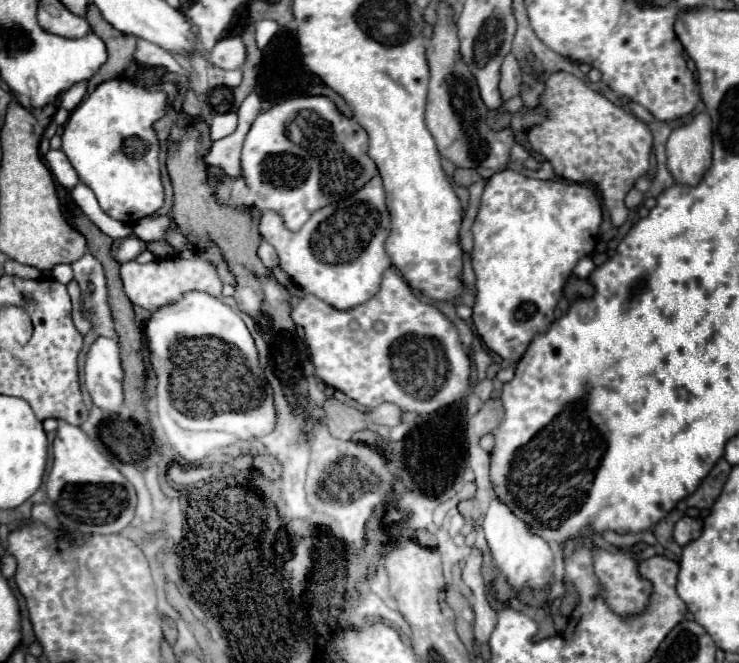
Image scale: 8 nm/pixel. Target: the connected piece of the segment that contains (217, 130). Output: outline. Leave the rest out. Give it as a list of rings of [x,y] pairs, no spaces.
[[[227,112],[227,114],[215,114],[213,120],[211,120],[211,140],[219,140],[219,138],[225,138],[227,134],[231,134],[237,126],[237,116],[235,112]]]

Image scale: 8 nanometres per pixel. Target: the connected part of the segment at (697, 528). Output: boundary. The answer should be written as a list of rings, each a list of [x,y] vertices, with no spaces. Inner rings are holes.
[[[689,516],[681,518],[677,524],[675,524],[675,530],[673,530],[673,538],[679,546],[685,546],[689,544],[691,540],[695,540],[697,536],[701,534],[701,522],[699,520],[693,520]]]

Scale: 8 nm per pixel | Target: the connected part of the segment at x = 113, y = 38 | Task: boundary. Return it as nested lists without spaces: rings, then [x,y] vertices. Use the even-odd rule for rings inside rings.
[[[91,4],[87,8],[87,14],[85,14],[91,30],[95,34],[99,34],[99,38],[103,38],[105,46],[107,46],[107,62],[99,68],[99,72],[89,80],[89,88],[93,90],[95,86],[99,86],[101,82],[105,80],[111,80],[111,78],[117,78],[119,74],[123,74],[127,62],[131,60],[133,52],[135,52],[135,42],[137,42],[137,36],[133,34],[123,34],[119,30],[115,30],[107,20],[103,20],[103,16],[99,14],[97,6]]]

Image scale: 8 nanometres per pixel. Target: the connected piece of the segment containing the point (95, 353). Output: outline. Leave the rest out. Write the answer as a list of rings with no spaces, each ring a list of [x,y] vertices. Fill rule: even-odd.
[[[97,338],[85,360],[85,386],[97,408],[117,416],[123,406],[123,366],[117,340]]]

